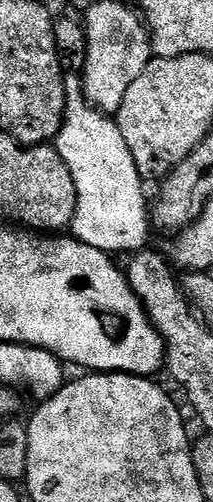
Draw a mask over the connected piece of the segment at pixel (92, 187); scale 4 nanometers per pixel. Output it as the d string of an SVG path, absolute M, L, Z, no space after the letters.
M70 72L65 78L65 120L61 131L54 141L55 150L66 164L72 174L73 183L77 190L77 210L70 225L73 237L88 244L92 248L100 248L109 254L116 252L139 253L147 240L150 230L150 208L144 194L144 180L139 174L136 162L132 157L124 134L120 132L115 119L95 109L86 99L83 92L82 78L79 73Z

